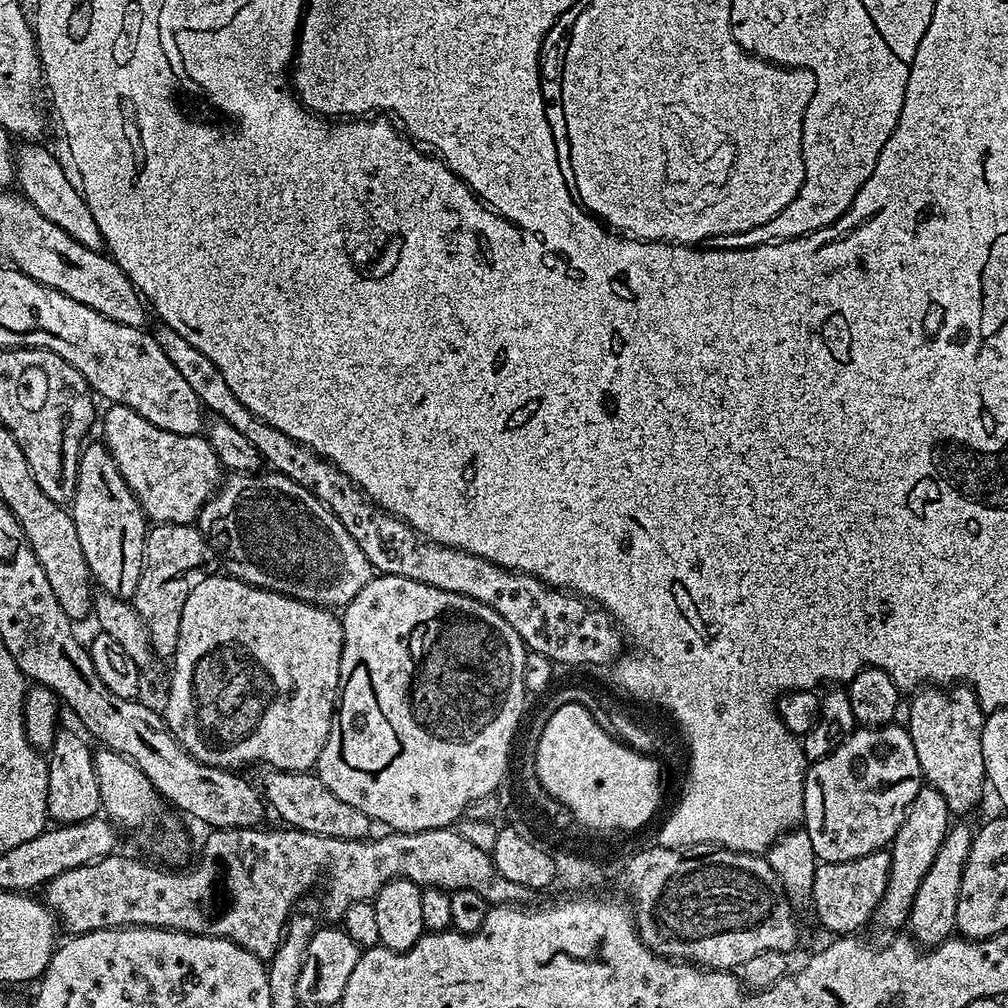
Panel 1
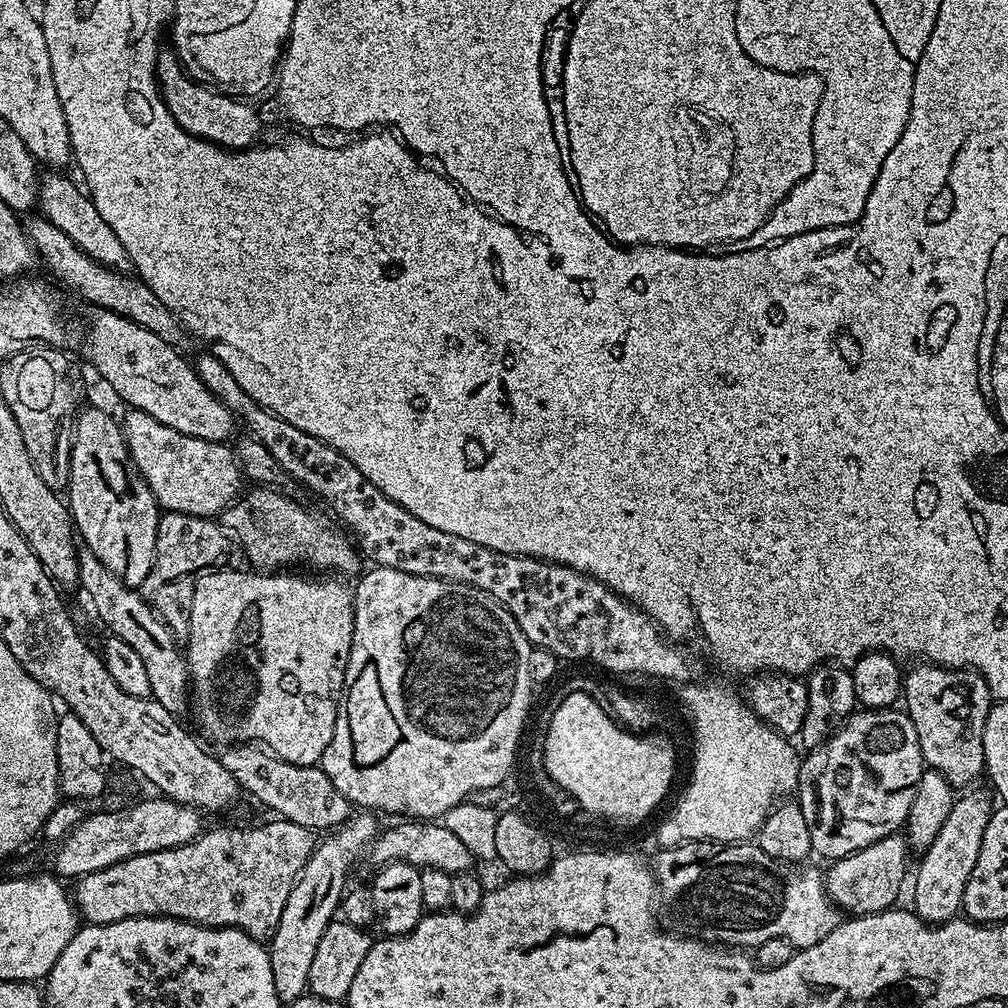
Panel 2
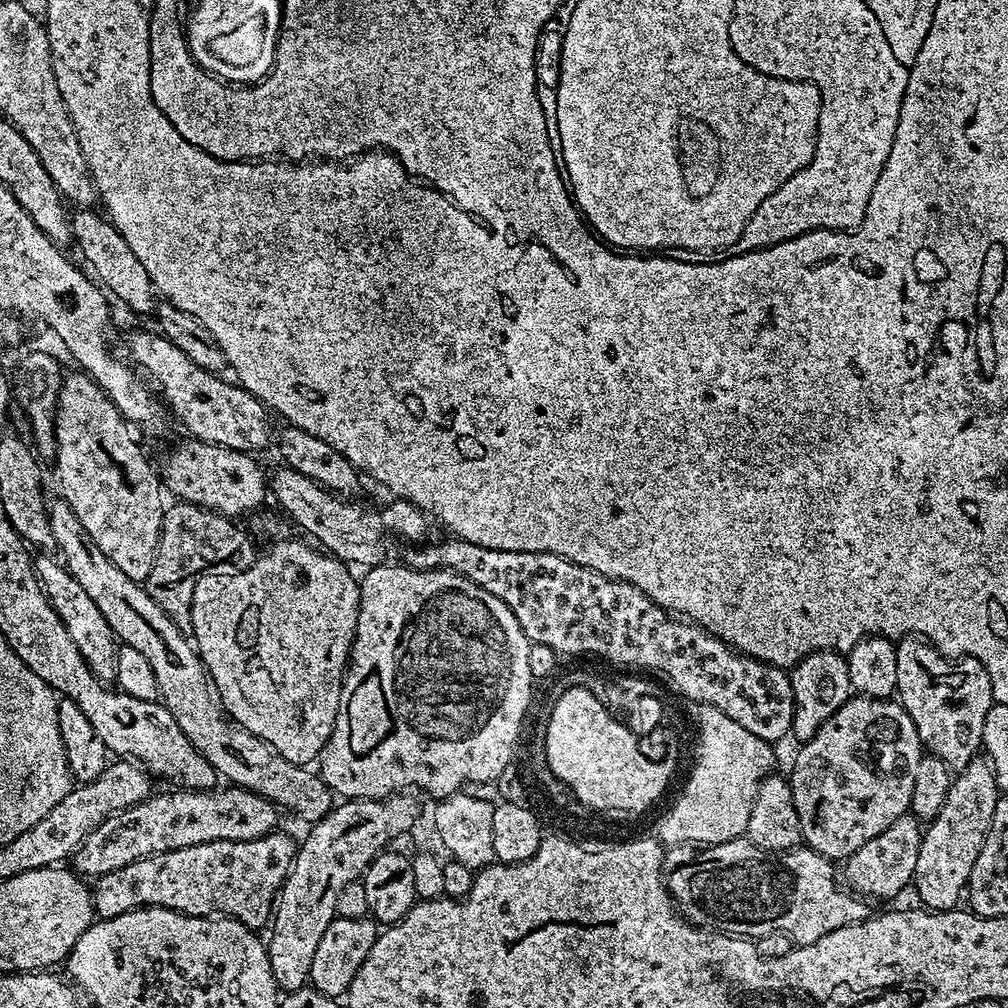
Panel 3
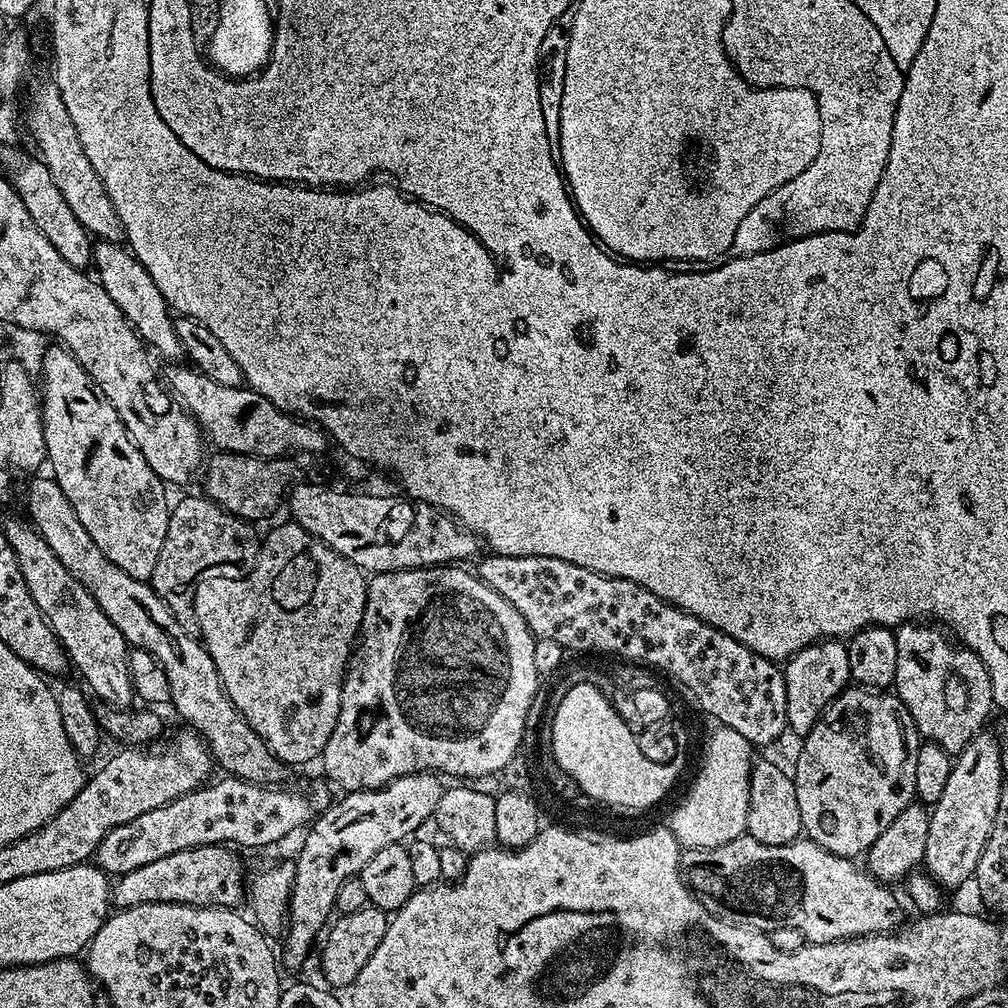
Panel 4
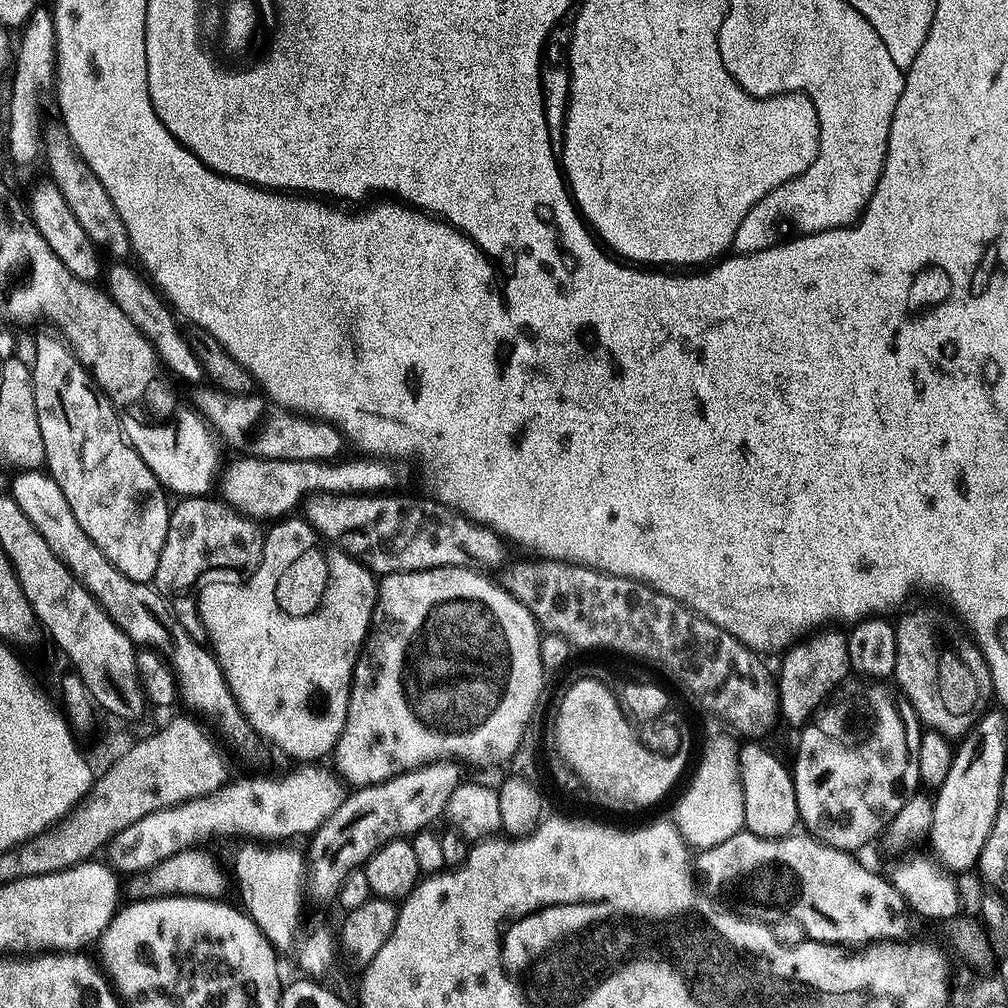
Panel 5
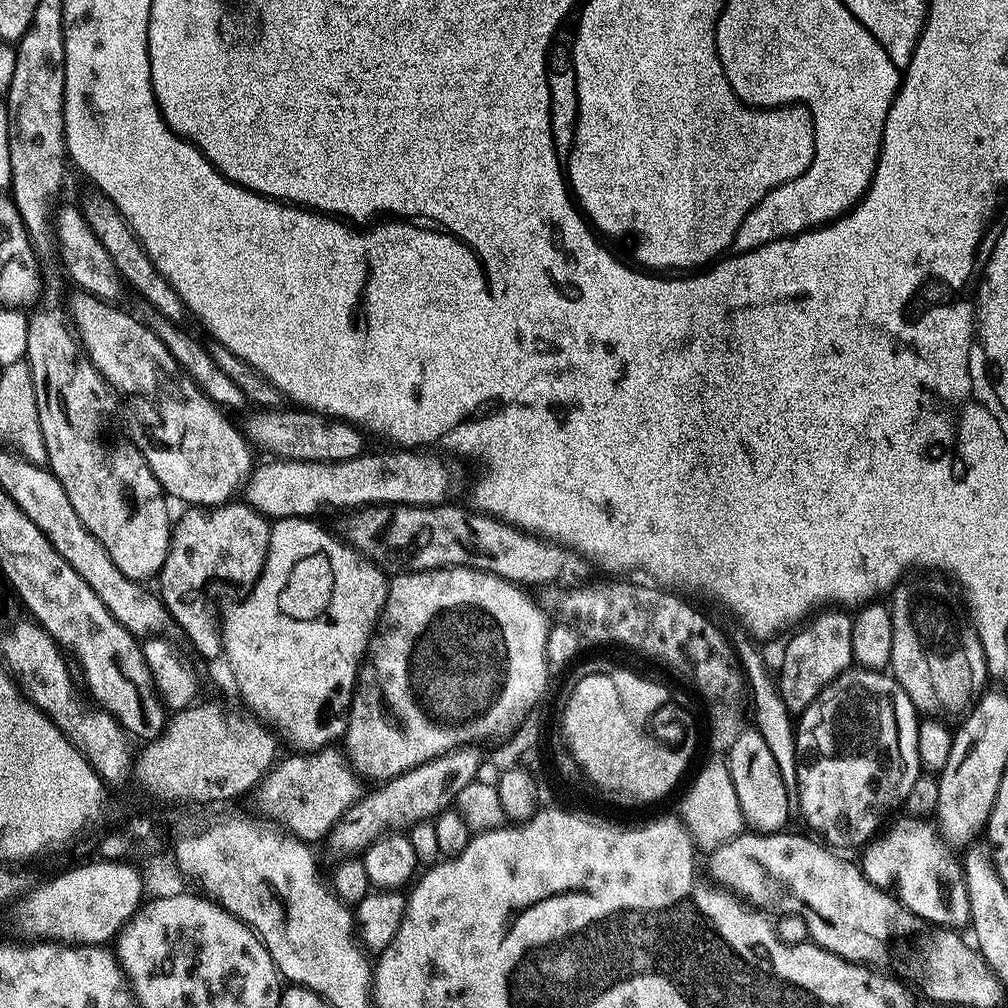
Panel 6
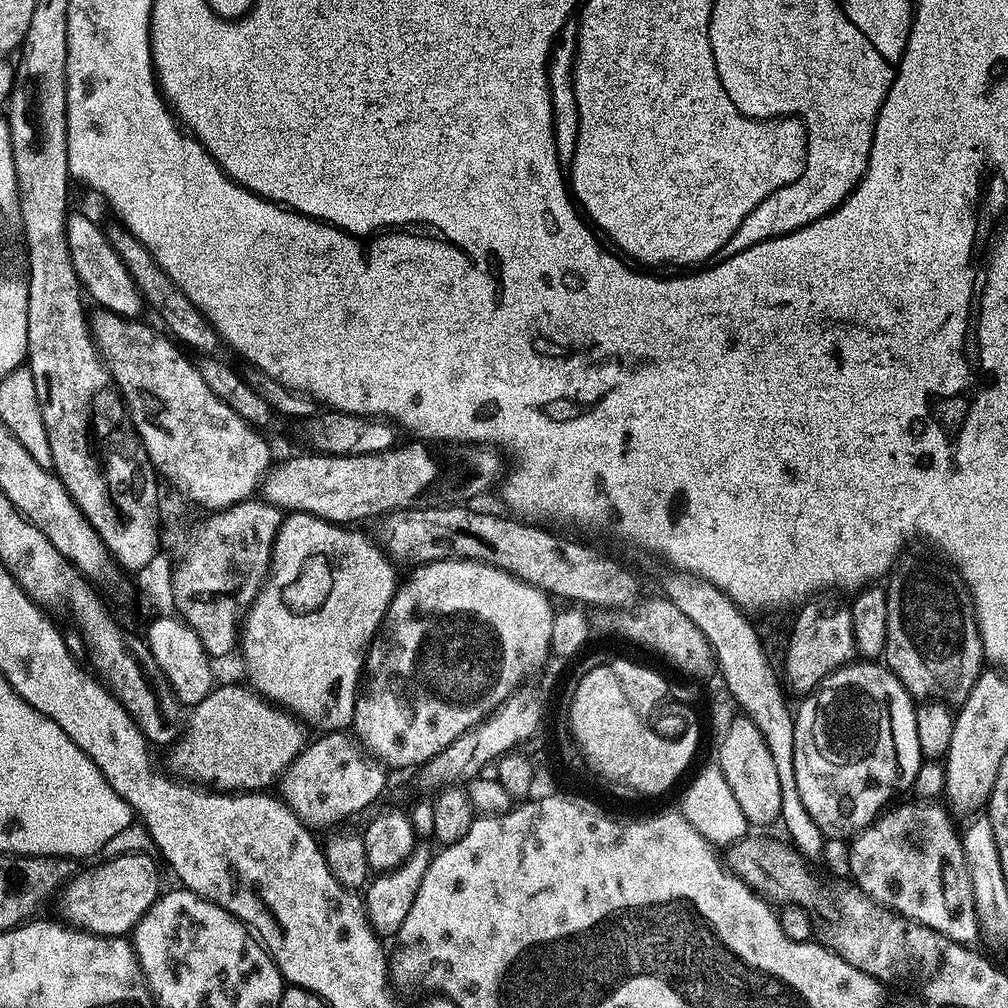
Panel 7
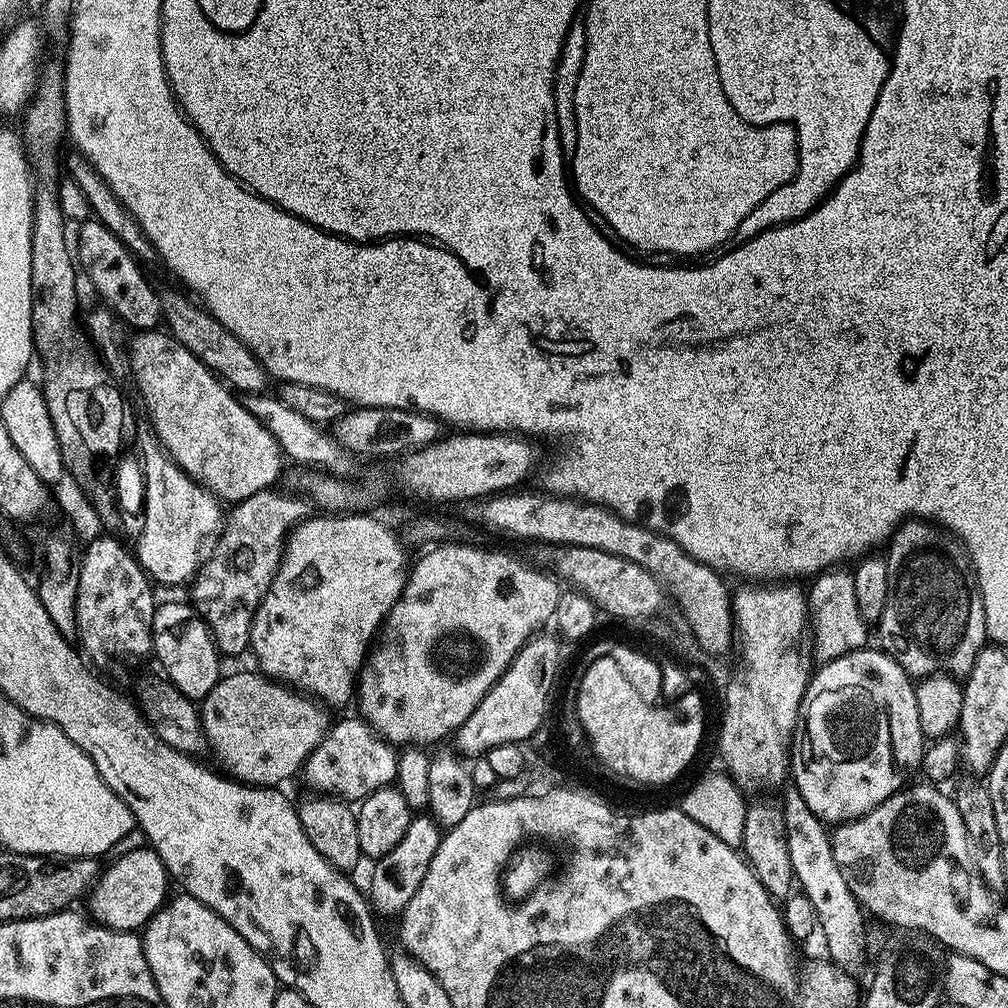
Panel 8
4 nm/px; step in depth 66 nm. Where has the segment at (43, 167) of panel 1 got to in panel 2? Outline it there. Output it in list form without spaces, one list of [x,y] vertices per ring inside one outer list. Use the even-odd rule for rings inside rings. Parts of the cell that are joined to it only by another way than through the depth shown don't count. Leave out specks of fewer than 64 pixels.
[[[48,174],[39,181],[38,184],[38,208],[43,219],[48,220],[54,226],[62,230],[66,237],[70,238],[78,250],[82,250],[94,263],[100,264],[104,268],[111,268],[113,271],[128,274],[133,271],[132,260],[126,254],[126,248],[122,242],[118,242],[118,236],[110,226],[106,226],[106,221],[102,219],[102,214],[94,206],[92,197],[76,189],[76,184],[72,180],[67,180],[64,174]]]

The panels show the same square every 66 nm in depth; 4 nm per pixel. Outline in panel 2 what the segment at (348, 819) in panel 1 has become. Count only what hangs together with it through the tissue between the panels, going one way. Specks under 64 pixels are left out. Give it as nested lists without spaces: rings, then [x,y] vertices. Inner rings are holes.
[[[241,742],[228,746],[219,753],[222,766],[260,804],[265,804],[281,820],[289,820],[298,826],[313,830],[335,830],[353,815],[354,806],[330,782],[323,767],[310,764],[291,764],[280,756],[274,756],[256,742]]]

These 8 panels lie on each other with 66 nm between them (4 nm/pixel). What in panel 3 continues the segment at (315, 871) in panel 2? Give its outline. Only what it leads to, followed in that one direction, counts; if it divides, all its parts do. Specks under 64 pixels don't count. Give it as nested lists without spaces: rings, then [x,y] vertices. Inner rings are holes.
[[[412,794],[388,796],[385,800],[350,800],[337,803],[332,811],[315,821],[305,838],[299,845],[296,861],[292,863],[284,885],[280,888],[278,899],[274,905],[274,915],[270,920],[272,941],[267,941],[270,970],[274,974],[274,982],[281,993],[297,992],[309,983],[310,966],[314,966],[314,954],[318,950],[318,942],[322,942],[322,934],[326,934],[326,926],[337,919],[336,903],[338,894],[342,894],[342,886],[360,880],[371,866],[376,856],[389,847],[391,840],[399,838],[416,824],[420,816],[420,804]]]

